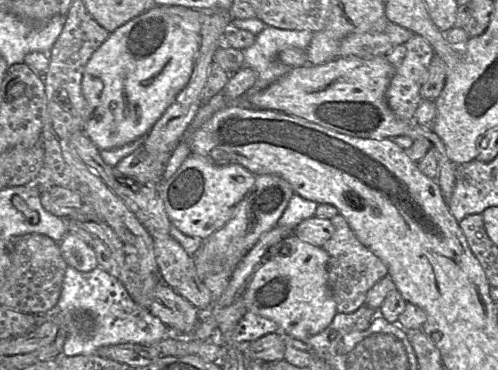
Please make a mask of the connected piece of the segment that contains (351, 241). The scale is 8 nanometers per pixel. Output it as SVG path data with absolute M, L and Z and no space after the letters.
M338 213L330 221L334 232L321 246L328 254L329 287L337 304L337 312L352 313L365 305L367 292L377 281L388 275L388 268L375 253L358 240L344 216Z

